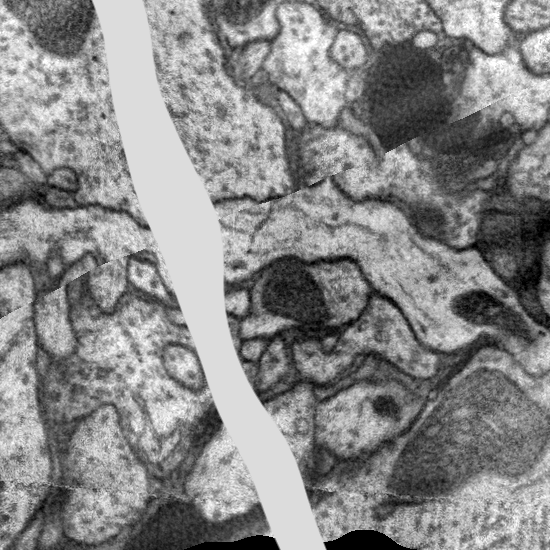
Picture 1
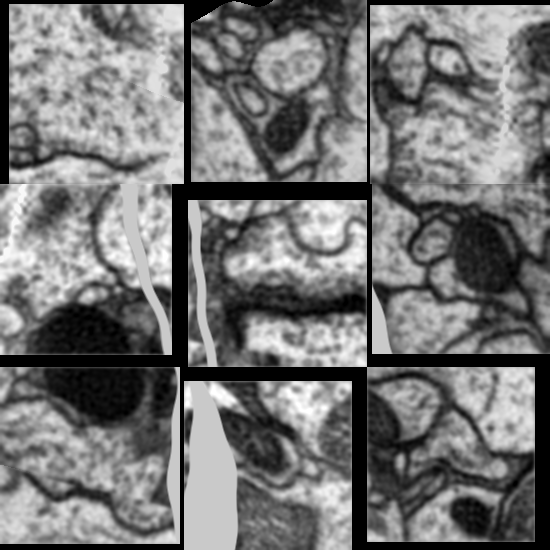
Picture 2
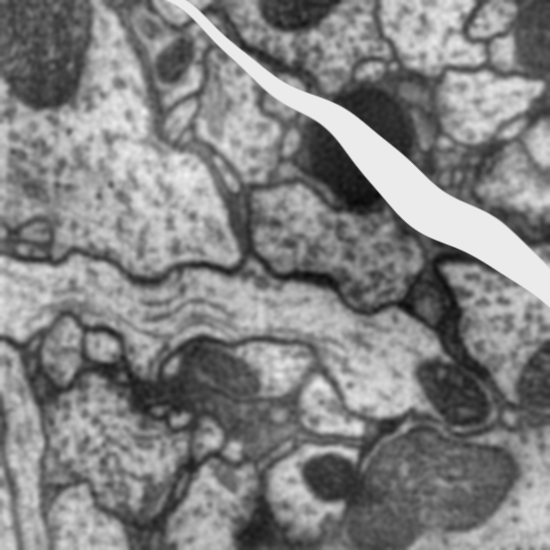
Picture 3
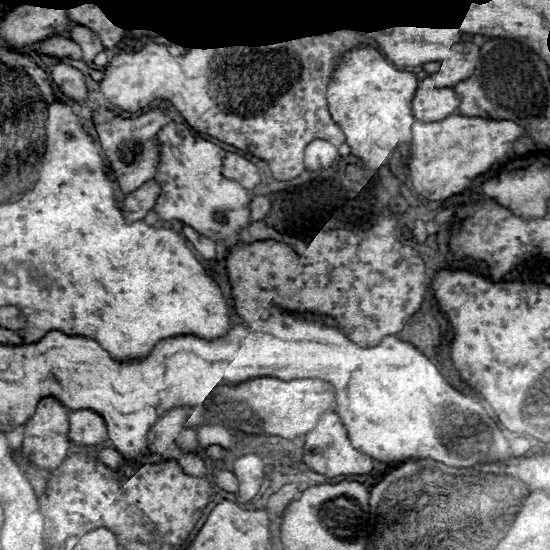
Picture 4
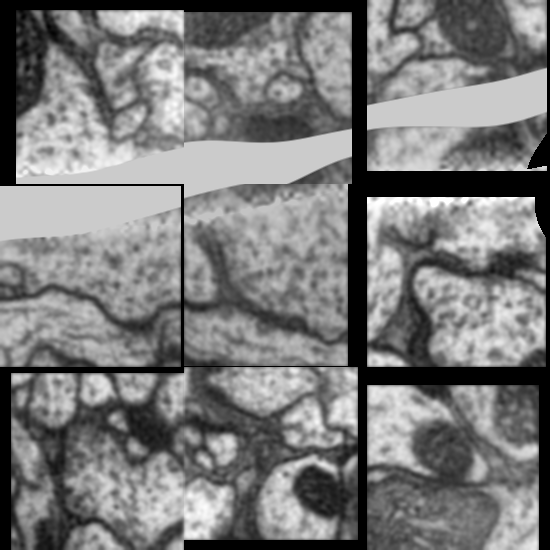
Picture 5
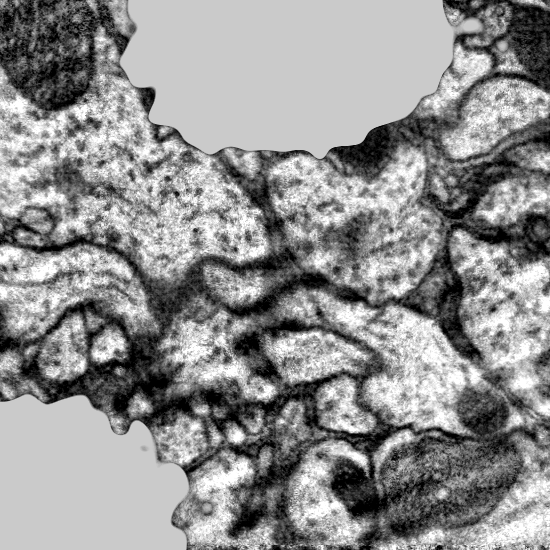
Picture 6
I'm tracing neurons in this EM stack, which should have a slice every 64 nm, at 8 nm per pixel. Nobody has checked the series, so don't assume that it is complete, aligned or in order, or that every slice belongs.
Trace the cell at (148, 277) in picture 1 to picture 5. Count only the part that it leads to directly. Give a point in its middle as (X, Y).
(97, 388)

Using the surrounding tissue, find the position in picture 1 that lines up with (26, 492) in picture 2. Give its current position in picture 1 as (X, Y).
(331, 195)

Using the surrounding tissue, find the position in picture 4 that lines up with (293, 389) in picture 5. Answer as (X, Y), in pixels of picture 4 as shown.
(320, 406)

